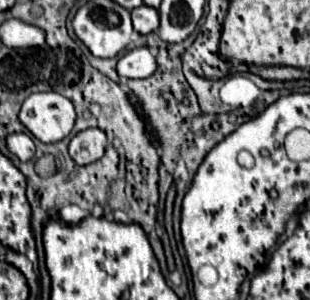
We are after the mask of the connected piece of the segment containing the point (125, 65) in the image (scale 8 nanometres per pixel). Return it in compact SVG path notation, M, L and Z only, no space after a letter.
M147 46L125 52L117 62L117 72L123 78L147 78L155 70L157 70L157 62Z

